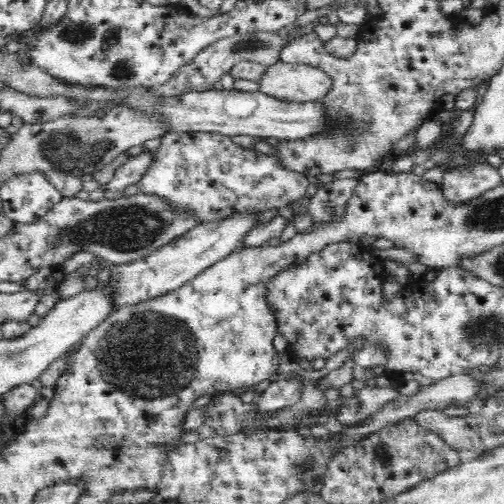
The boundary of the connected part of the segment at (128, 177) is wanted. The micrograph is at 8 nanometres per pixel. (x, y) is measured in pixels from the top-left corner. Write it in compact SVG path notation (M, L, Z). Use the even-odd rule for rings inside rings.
M152 151L142 152L135 157L131 156L126 164L122 164L115 170L112 180L102 185L104 192L123 192L128 186L136 184L146 172L152 157Z

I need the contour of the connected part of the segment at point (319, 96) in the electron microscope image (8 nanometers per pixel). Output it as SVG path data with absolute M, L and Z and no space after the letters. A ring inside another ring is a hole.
M280 60L269 66L258 85L260 92L273 98L312 102L324 99L332 91L334 79L321 68Z

